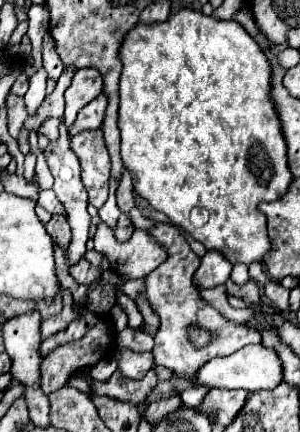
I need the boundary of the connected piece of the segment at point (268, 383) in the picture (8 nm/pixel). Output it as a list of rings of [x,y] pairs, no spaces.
[[[250,344],[240,348],[230,356],[218,356],[206,362],[202,368],[196,370],[194,376],[174,374],[166,382],[158,382],[154,390],[146,396],[146,404],[160,402],[162,398],[170,398],[170,394],[182,394],[190,386],[208,386],[208,388],[242,388],[242,390],[272,390],[282,380],[282,362],[272,348],[264,348],[262,344]]]

